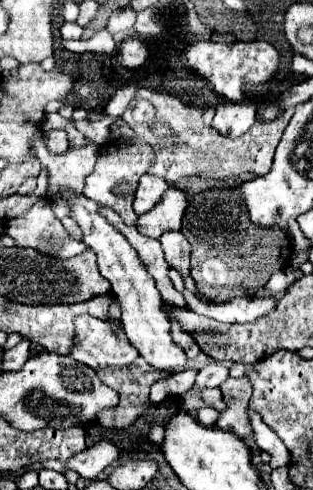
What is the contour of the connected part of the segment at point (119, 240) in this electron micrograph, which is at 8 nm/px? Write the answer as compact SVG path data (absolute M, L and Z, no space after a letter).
M65 197L65 199L71 205L71 217L83 229L83 241L87 243L89 249L93 249L97 253L101 275L105 275L105 279L109 279L113 293L119 299L121 323L123 323L129 343L139 351L139 355L151 367L161 369L161 371L173 371L173 373L183 371L187 367L187 357L171 339L171 333L169 333L171 325L165 319L165 313L161 309L161 305L163 305L161 293L157 291L155 281L147 273L137 251L115 227L111 227L105 221L103 215L99 215L99 203L91 201L87 197Z

